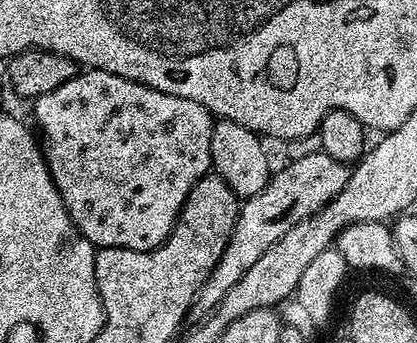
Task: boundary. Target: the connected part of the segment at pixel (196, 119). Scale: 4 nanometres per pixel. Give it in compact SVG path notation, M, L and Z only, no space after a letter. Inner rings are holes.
M96 69L82 70L71 81L63 81L59 89L51 89L51 93L43 93L32 100L33 119L37 122L36 134L39 136L39 150L44 156L45 164L49 167L49 176L53 178L55 189L61 194L63 205L67 209L76 230L81 232L81 238L89 240L94 248L118 247L132 251L153 251L164 243L171 233L173 223L185 204L193 184L210 174L212 168L211 133L215 122L203 105L191 101L187 97L175 97L171 93L163 93L159 89L151 89L142 83L119 77L115 73L98 71Z

